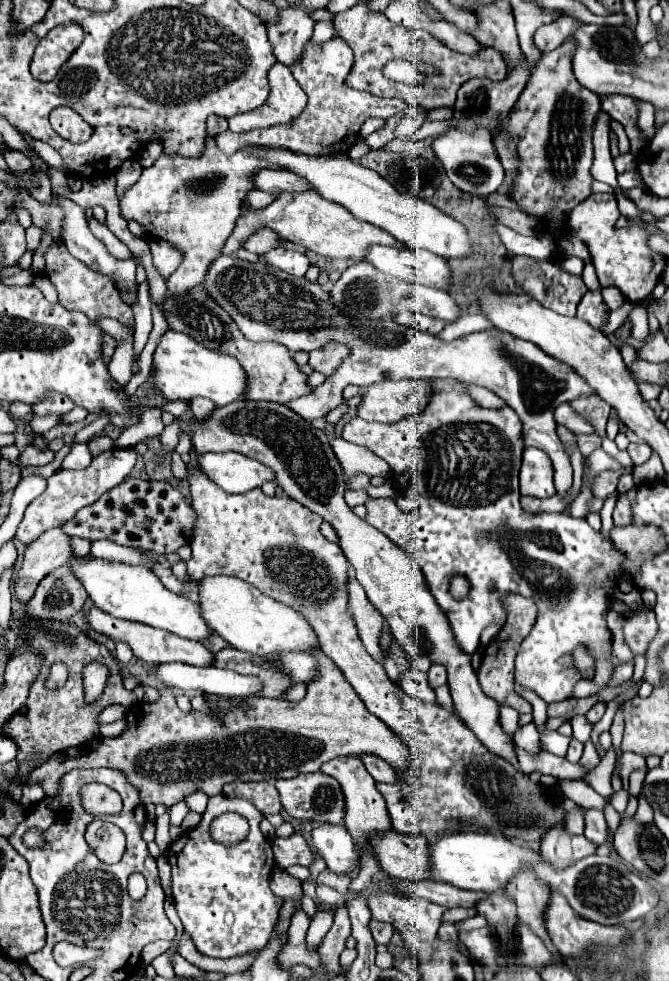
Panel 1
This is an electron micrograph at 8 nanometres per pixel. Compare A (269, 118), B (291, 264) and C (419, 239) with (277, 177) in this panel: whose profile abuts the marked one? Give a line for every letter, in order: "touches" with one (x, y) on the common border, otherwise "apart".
A: apart
B: apart
C: touches (299, 176)

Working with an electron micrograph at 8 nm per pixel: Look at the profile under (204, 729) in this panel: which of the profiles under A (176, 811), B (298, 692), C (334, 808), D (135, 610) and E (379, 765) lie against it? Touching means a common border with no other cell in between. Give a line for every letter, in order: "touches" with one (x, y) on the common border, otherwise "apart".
A: touches (176, 803)
B: touches (297, 700)
C: touches (296, 775)
D: apart
E: touches (377, 756)

